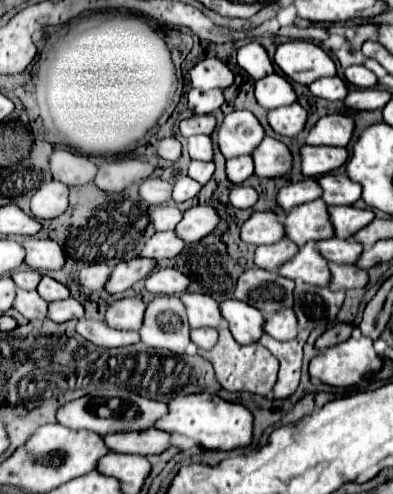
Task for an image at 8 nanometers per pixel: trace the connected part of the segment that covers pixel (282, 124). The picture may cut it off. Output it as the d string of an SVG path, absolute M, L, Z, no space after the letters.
M292 104L292 106L284 106L268 112L268 122L274 128L274 132L290 138L304 130L306 120L308 120L308 114L300 104Z

